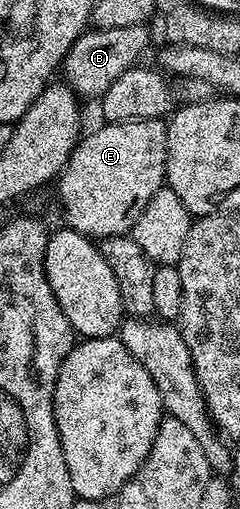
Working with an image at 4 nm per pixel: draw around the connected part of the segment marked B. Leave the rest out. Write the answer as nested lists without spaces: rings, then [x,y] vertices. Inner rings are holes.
[[[145,25],[135,27],[115,27],[114,29],[90,28],[81,34],[80,39],[69,49],[63,62],[64,84],[70,85],[78,98],[99,99],[123,75],[123,71],[134,68],[141,52],[149,45],[149,33]]]

